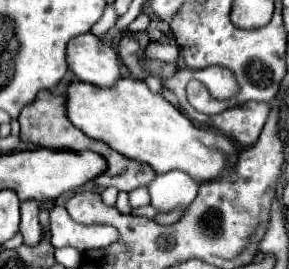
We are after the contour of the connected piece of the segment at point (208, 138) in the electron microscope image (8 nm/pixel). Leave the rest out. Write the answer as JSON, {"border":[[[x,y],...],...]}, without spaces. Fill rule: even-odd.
{"border":[[[118,78],[110,88],[98,88],[88,82],[74,80],[66,86],[68,120],[88,138],[102,140],[126,158],[140,160],[156,174],[184,170],[196,182],[210,182],[228,172],[228,162],[236,162],[238,146],[224,134],[196,128],[178,108],[154,94],[144,82]]]}

